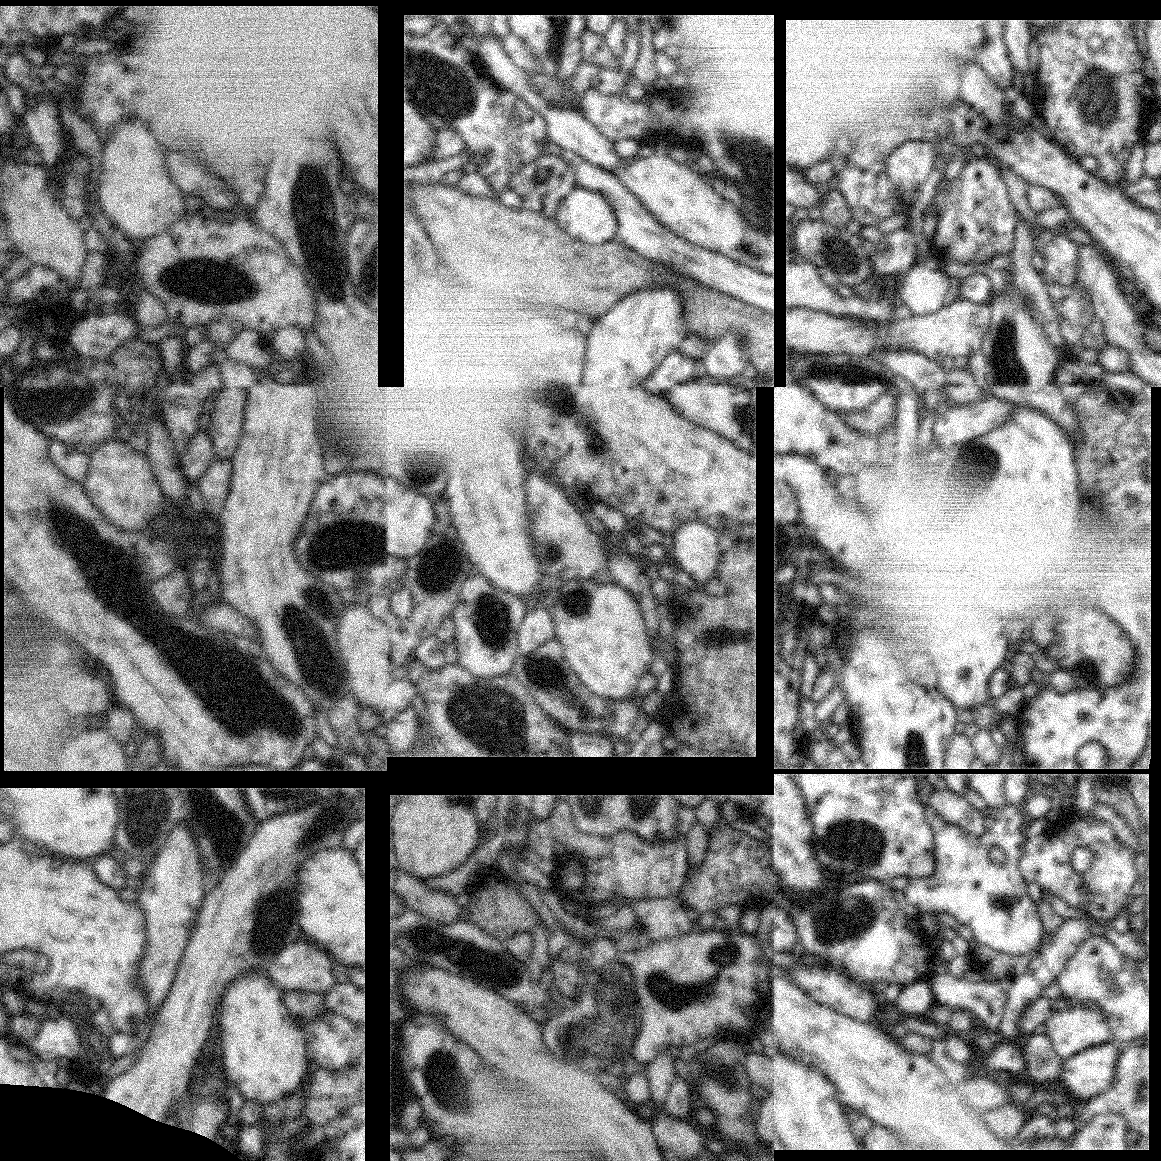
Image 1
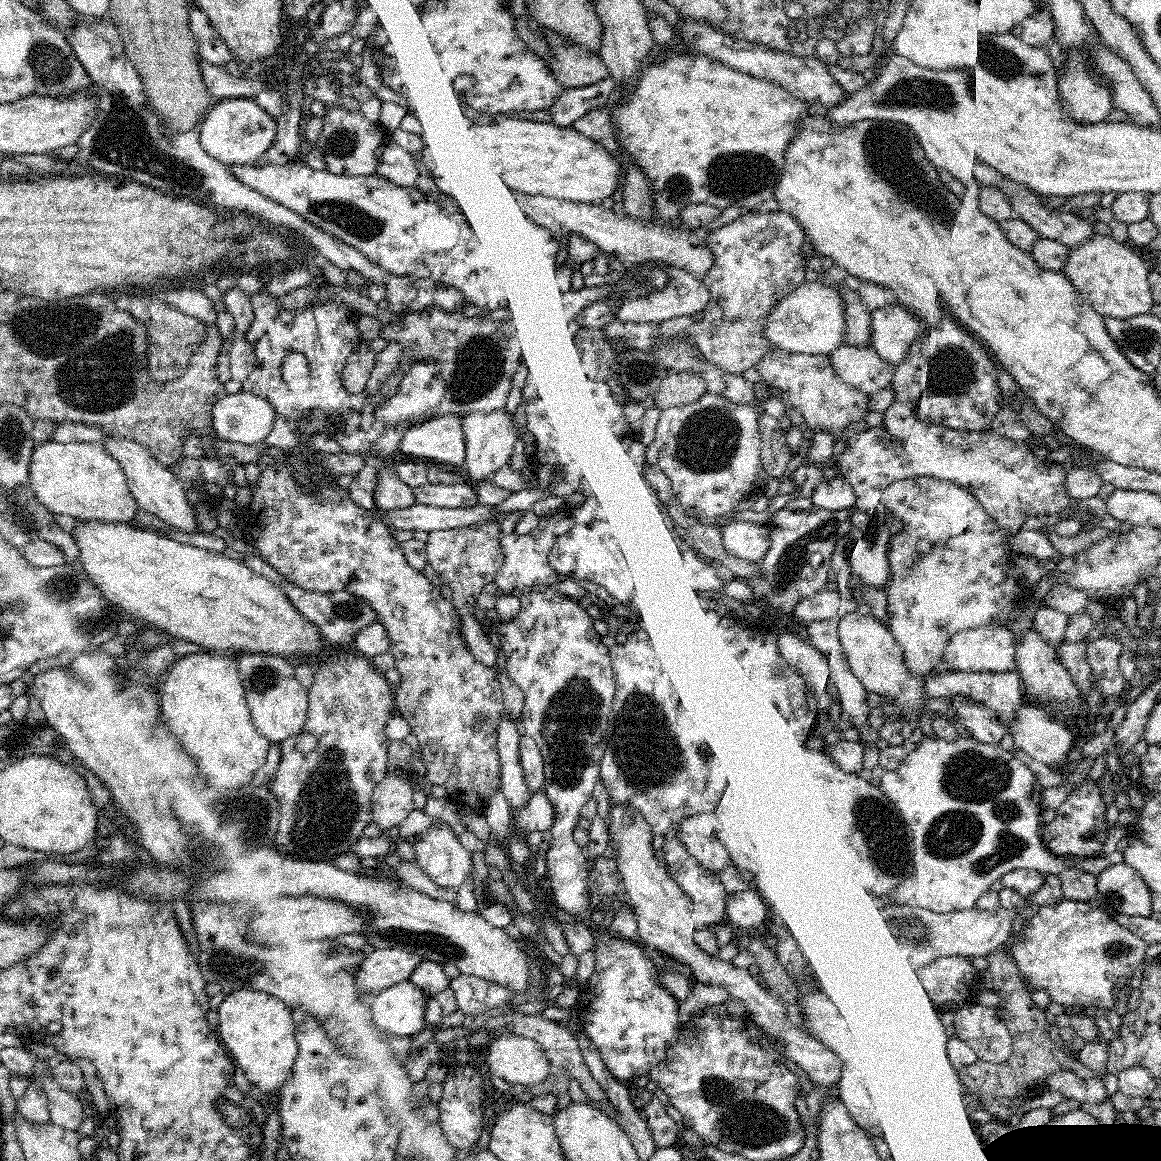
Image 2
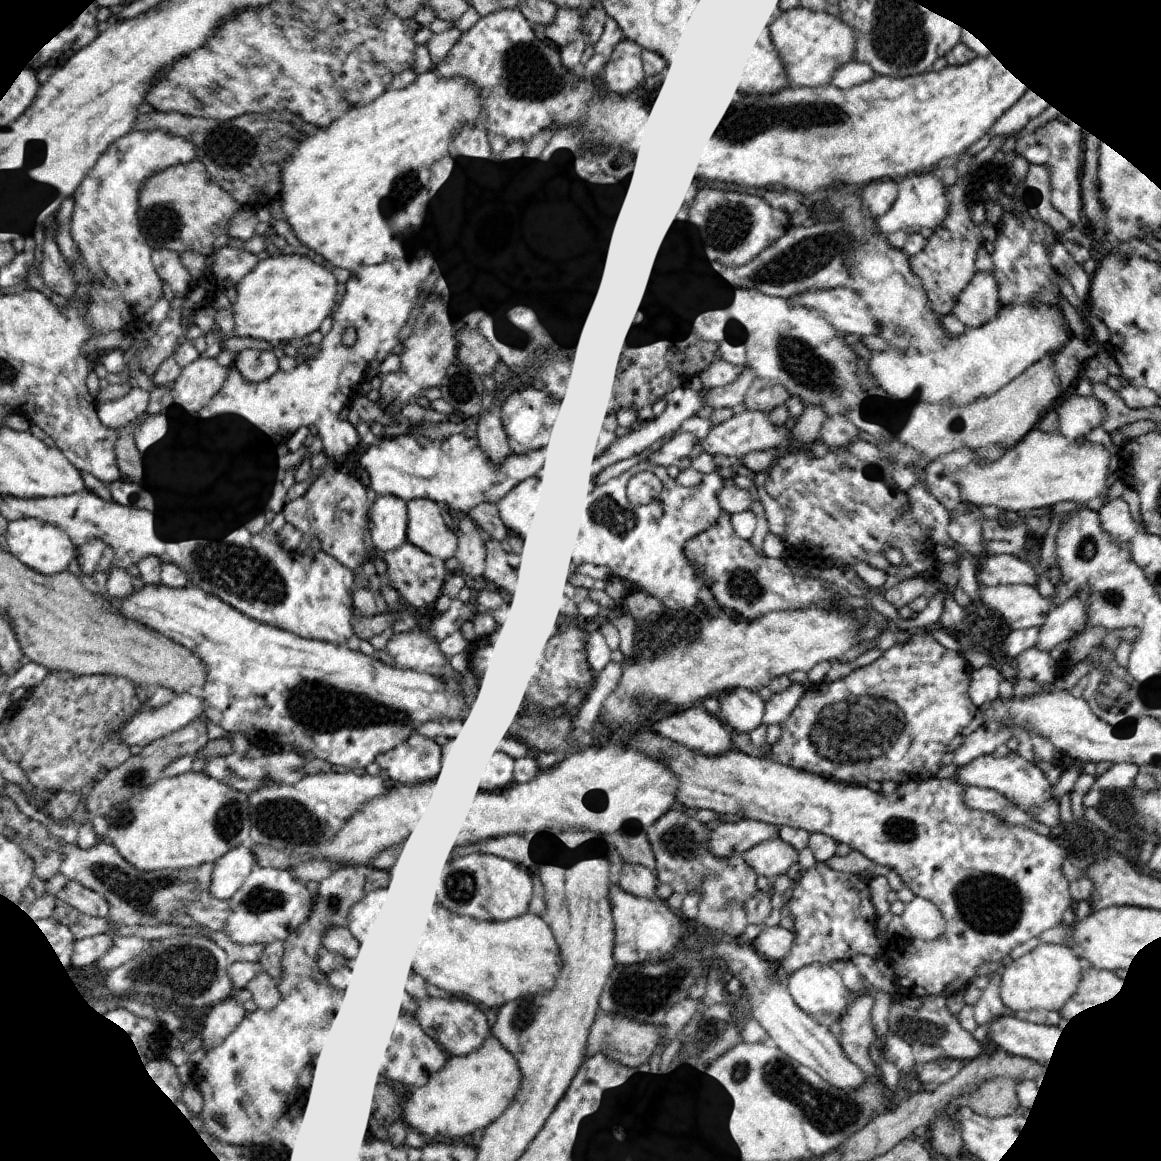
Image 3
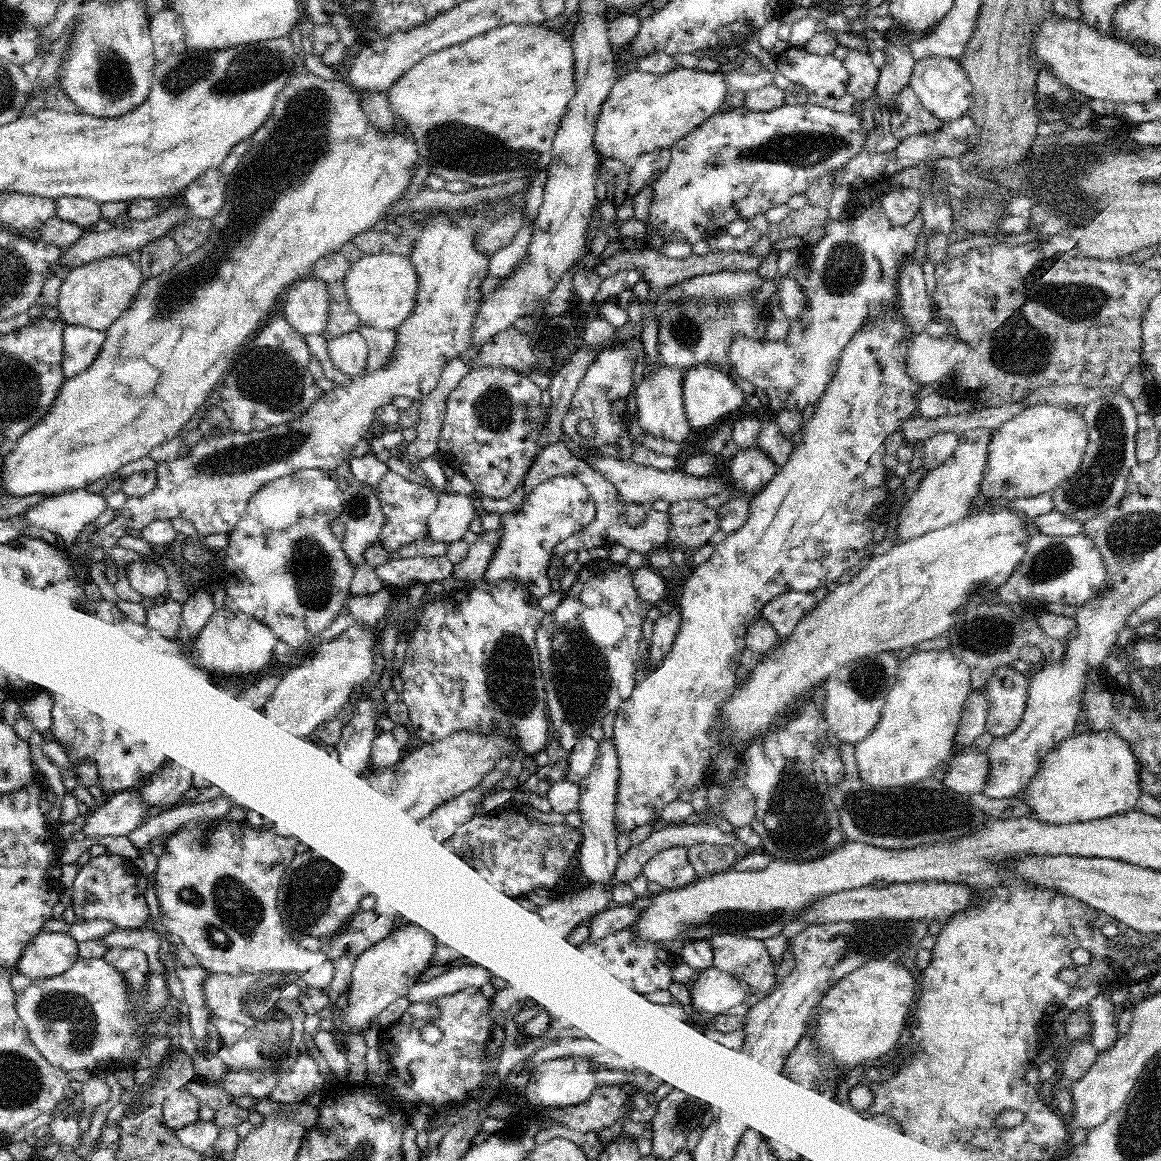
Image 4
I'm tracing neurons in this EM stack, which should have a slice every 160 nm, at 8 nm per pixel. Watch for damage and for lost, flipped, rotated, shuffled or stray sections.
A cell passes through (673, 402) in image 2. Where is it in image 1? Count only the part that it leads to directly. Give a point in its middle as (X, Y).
(778, 502)

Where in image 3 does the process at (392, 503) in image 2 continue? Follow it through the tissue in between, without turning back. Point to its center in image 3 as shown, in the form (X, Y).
(424, 653)

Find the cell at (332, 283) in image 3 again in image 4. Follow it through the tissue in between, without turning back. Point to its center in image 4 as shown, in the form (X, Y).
(643, 111)

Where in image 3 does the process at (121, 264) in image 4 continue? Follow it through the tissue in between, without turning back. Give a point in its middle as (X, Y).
(812, 47)

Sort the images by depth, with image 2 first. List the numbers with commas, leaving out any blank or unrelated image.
2, 4, 1, 3

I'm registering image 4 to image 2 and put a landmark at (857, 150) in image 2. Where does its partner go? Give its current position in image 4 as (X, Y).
(350, 115)

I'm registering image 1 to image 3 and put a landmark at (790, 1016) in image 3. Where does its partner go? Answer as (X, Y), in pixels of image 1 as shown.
(911, 331)

